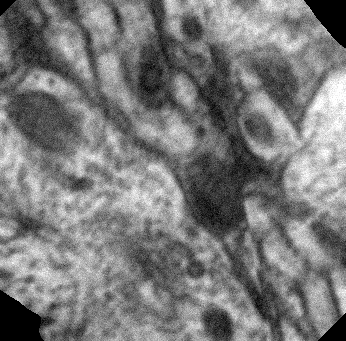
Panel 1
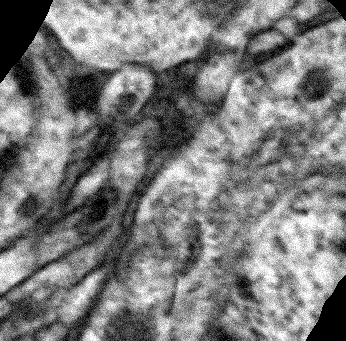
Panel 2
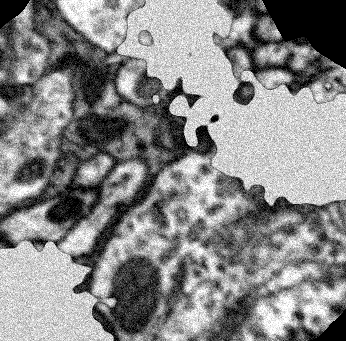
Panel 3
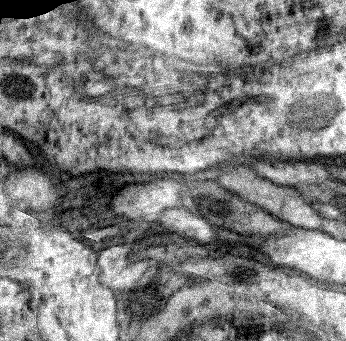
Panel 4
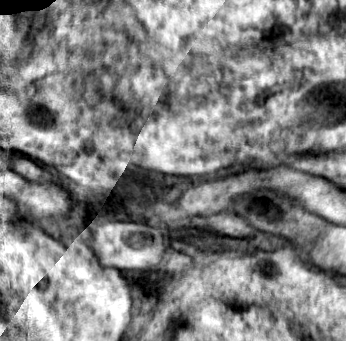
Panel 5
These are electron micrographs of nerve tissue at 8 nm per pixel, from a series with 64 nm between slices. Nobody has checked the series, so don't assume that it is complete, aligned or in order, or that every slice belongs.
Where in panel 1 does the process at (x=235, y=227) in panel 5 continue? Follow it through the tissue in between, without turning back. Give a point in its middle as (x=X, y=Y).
(x=182, y=90)

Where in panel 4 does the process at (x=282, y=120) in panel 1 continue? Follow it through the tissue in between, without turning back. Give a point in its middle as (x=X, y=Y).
(x=124, y=264)

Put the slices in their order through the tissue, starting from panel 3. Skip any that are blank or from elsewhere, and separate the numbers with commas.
3, 1, 5, 2, 4

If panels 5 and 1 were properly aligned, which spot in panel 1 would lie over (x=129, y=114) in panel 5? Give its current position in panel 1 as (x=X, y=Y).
(x=146, y=256)

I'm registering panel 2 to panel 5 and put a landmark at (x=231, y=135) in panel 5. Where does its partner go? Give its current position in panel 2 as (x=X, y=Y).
(x=162, y=234)

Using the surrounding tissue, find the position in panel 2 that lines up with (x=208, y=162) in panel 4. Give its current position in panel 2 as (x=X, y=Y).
(x=138, y=225)

